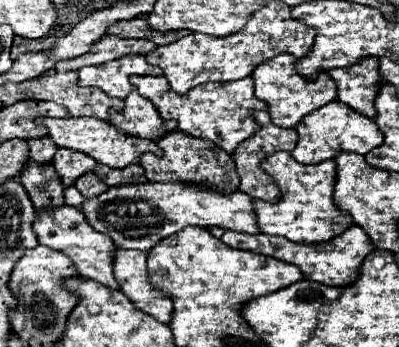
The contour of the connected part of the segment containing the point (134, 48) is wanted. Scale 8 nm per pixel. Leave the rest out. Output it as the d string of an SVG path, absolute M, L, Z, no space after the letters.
M105 36L103 40L99 40L99 44L95 44L95 48L91 48L91 52L59 62L57 64L57 72L65 72L65 70L79 70L83 66L91 66L91 64L105 64L109 60L127 56L127 54L141 54L147 56L149 52L153 52L157 48L155 42L151 40L125 40L119 36Z

